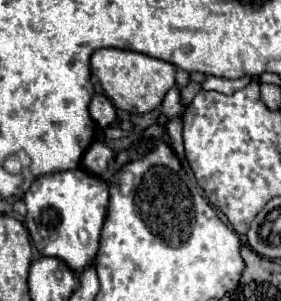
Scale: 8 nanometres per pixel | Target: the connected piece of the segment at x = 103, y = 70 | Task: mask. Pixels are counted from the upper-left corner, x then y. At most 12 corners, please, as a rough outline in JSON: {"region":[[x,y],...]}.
{"region":[[98,49],[92,73],[114,107],[150,113],[176,81],[172,63]]}

